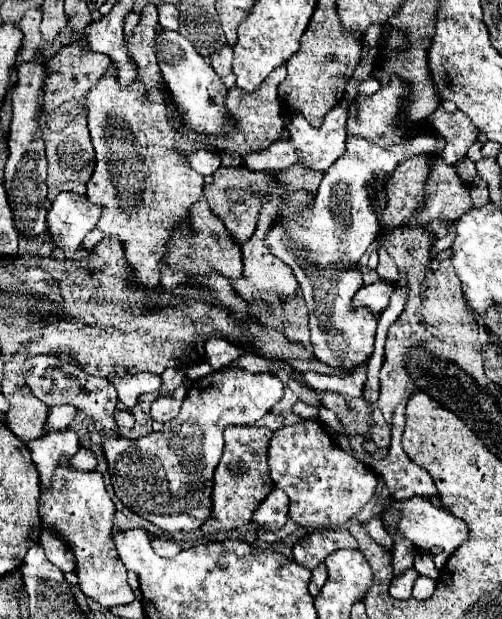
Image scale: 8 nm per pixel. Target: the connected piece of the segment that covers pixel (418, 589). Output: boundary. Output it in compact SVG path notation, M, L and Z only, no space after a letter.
M419 576L417 582L415 582L415 588L413 588L413 598L425 600L425 598L429 598L433 592L435 592L435 580L431 580L431 578L427 578L427 576Z

